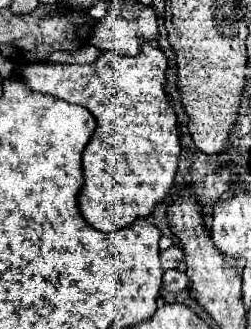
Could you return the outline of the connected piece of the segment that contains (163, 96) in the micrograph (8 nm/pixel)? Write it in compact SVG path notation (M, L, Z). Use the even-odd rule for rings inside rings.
M151 43L141 45L141 53L135 57L103 51L91 65L59 65L59 63L35 63L21 65L19 75L33 91L59 97L69 103L83 105L95 115L97 129L83 151L83 177L85 183L79 193L79 209L85 221L99 231L117 231L129 227L139 217L149 217L175 185L177 165L181 157L181 141L177 133L177 113L165 91L167 83L167 59L163 51Z

